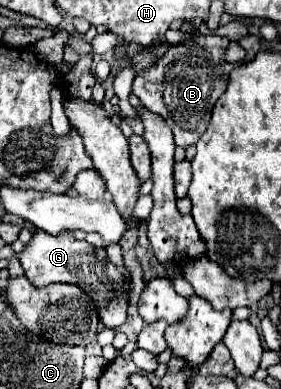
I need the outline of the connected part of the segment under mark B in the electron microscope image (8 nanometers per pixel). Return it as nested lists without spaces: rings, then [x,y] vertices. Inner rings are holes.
[[[188,34],[180,44],[172,46],[162,56],[154,58],[154,64],[142,68],[132,84],[132,94],[136,94],[142,104],[160,114],[174,132],[176,146],[188,148],[200,140],[210,122],[210,112],[216,100],[224,94],[230,72],[238,64],[228,64],[224,52],[230,40],[216,34]]]

